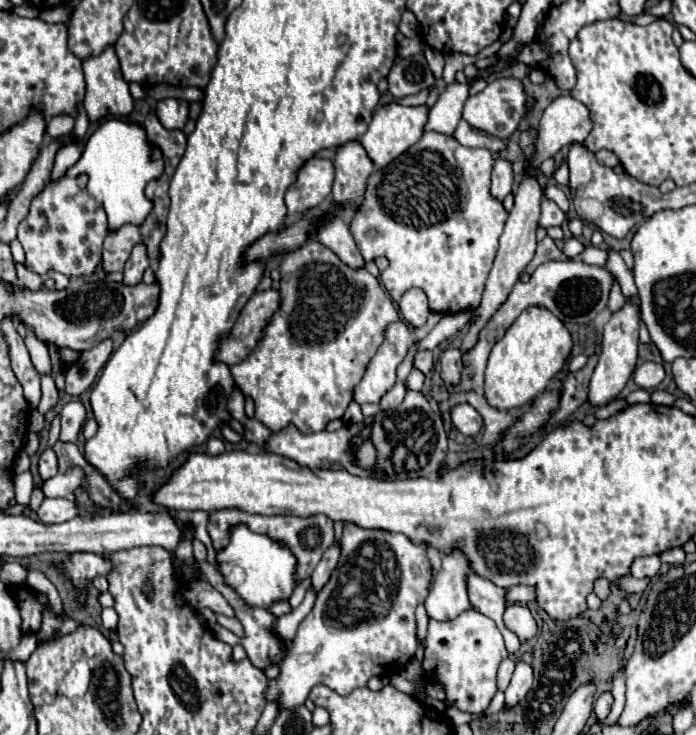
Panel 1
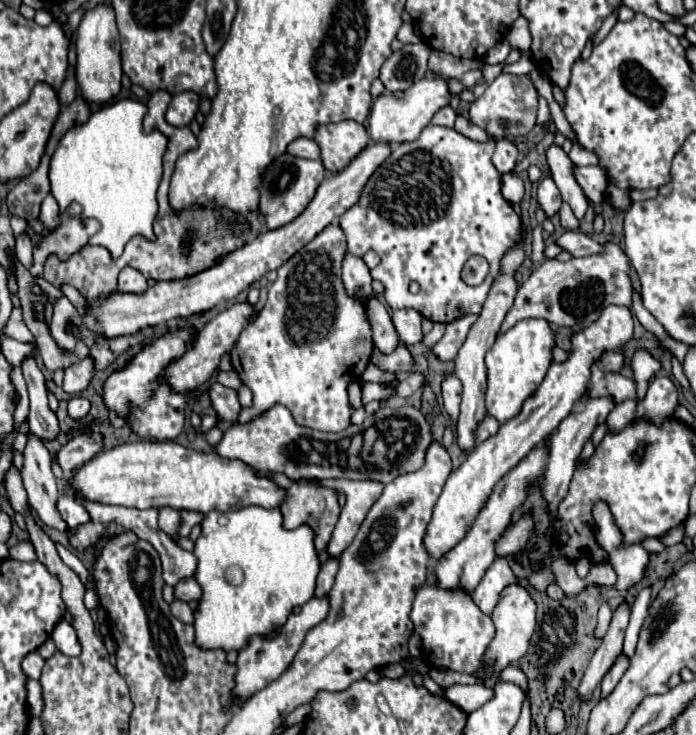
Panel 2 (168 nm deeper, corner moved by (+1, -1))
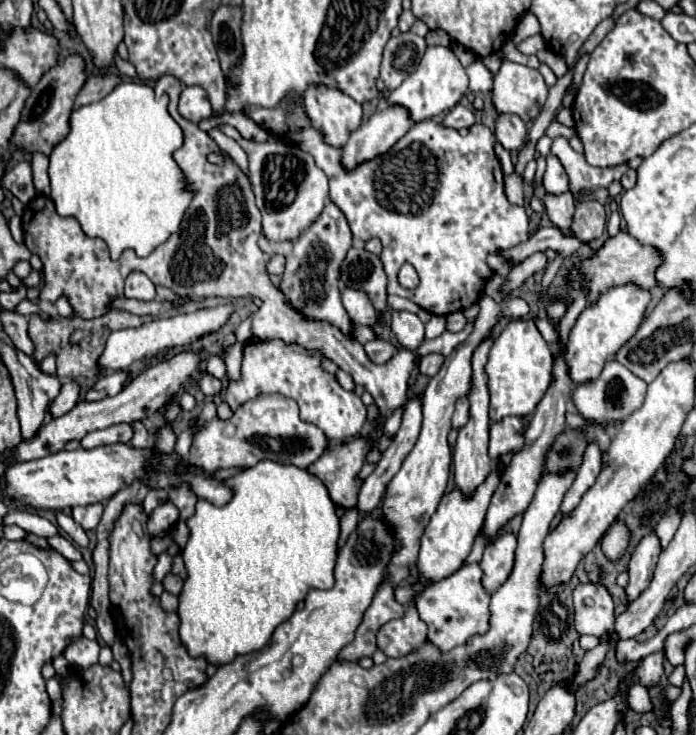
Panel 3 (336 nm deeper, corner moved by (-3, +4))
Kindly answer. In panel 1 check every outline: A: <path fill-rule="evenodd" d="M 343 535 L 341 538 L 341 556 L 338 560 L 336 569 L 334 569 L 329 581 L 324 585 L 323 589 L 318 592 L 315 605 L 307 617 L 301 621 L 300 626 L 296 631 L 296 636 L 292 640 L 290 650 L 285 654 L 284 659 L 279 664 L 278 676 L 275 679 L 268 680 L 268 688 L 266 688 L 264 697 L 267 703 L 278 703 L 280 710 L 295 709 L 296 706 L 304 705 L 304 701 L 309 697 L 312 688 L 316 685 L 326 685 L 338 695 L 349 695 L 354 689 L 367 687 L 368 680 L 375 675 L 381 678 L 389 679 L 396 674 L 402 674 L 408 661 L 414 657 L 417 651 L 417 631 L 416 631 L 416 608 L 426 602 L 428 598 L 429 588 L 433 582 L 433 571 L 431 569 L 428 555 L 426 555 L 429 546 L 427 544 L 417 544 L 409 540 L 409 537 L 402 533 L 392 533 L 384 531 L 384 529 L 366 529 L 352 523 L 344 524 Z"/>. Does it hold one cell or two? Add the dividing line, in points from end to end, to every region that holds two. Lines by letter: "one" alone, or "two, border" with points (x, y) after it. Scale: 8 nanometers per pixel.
A: one

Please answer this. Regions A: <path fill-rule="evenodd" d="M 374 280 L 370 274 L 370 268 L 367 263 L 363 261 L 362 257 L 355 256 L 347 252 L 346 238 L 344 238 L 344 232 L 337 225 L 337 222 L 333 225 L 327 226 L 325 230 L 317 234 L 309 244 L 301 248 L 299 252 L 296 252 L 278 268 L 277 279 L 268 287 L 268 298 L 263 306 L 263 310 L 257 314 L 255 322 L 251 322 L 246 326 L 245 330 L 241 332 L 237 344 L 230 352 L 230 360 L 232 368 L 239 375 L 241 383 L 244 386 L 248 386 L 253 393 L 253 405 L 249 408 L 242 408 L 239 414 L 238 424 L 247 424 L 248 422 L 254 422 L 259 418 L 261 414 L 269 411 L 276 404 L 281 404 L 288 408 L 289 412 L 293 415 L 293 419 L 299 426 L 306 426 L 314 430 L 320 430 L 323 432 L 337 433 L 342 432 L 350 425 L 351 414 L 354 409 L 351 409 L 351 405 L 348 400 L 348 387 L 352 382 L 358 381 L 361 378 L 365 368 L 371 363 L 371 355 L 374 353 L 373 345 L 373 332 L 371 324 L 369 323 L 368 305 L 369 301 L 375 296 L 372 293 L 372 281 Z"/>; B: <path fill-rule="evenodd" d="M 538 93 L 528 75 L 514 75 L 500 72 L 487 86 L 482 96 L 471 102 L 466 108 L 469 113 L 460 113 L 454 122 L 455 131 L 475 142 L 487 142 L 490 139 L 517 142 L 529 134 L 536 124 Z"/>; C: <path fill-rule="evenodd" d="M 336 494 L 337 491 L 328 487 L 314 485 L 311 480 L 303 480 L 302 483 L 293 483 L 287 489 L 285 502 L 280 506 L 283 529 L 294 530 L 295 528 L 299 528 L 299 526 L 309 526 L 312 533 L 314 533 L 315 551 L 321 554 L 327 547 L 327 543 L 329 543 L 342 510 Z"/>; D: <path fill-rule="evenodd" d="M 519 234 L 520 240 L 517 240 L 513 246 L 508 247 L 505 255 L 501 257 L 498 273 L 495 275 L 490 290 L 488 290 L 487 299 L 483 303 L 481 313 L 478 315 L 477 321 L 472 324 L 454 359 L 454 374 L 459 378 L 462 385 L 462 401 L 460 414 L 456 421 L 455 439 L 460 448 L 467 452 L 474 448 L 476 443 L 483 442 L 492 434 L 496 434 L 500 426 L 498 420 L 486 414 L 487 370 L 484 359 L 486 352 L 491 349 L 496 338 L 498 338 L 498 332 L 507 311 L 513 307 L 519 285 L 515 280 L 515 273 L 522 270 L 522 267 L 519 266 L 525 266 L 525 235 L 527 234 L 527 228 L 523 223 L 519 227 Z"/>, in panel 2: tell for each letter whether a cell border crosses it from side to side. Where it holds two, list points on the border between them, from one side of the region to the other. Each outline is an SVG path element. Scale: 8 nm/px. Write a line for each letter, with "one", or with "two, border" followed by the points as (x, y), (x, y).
A: two, border (346, 251), (341, 261), (344, 289), (361, 297), (372, 293)
B: two, border (466, 115), (479, 126), (492, 138)
C: one
D: two, border (486, 414), (475, 427), (473, 433), (476, 442)

